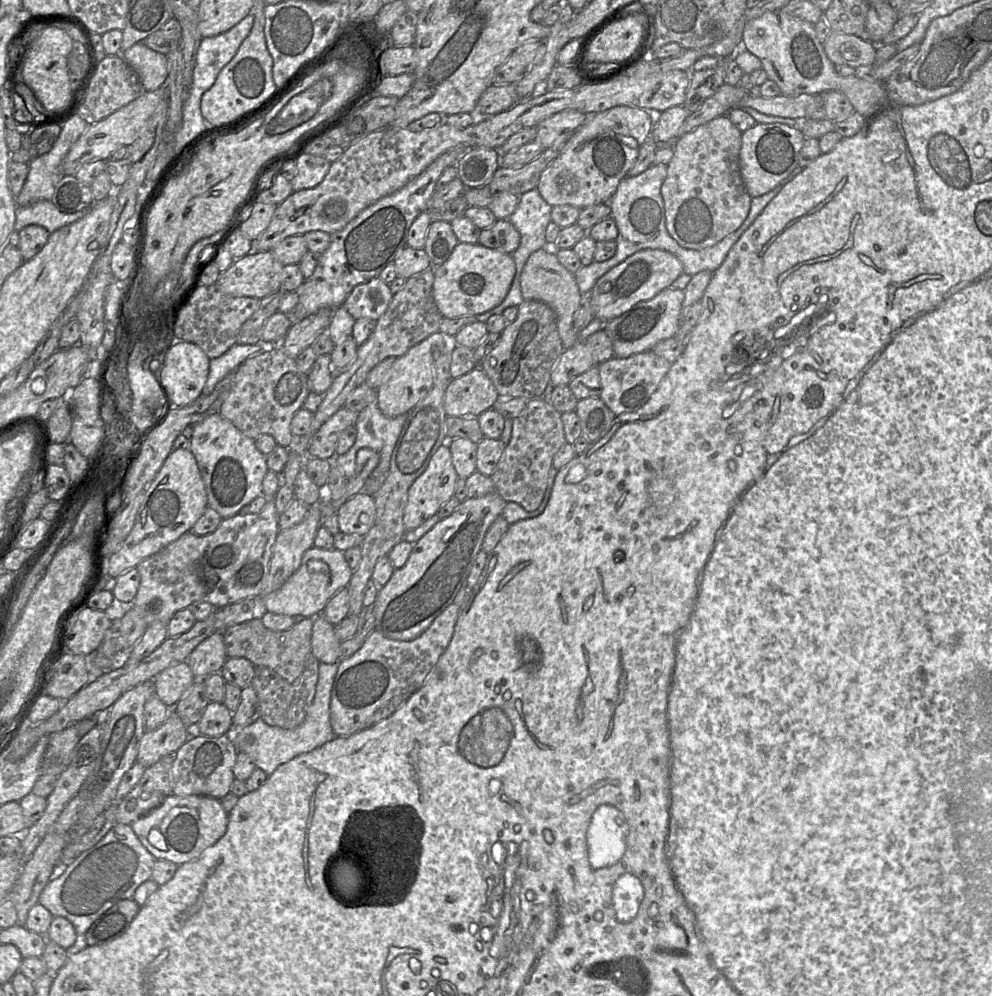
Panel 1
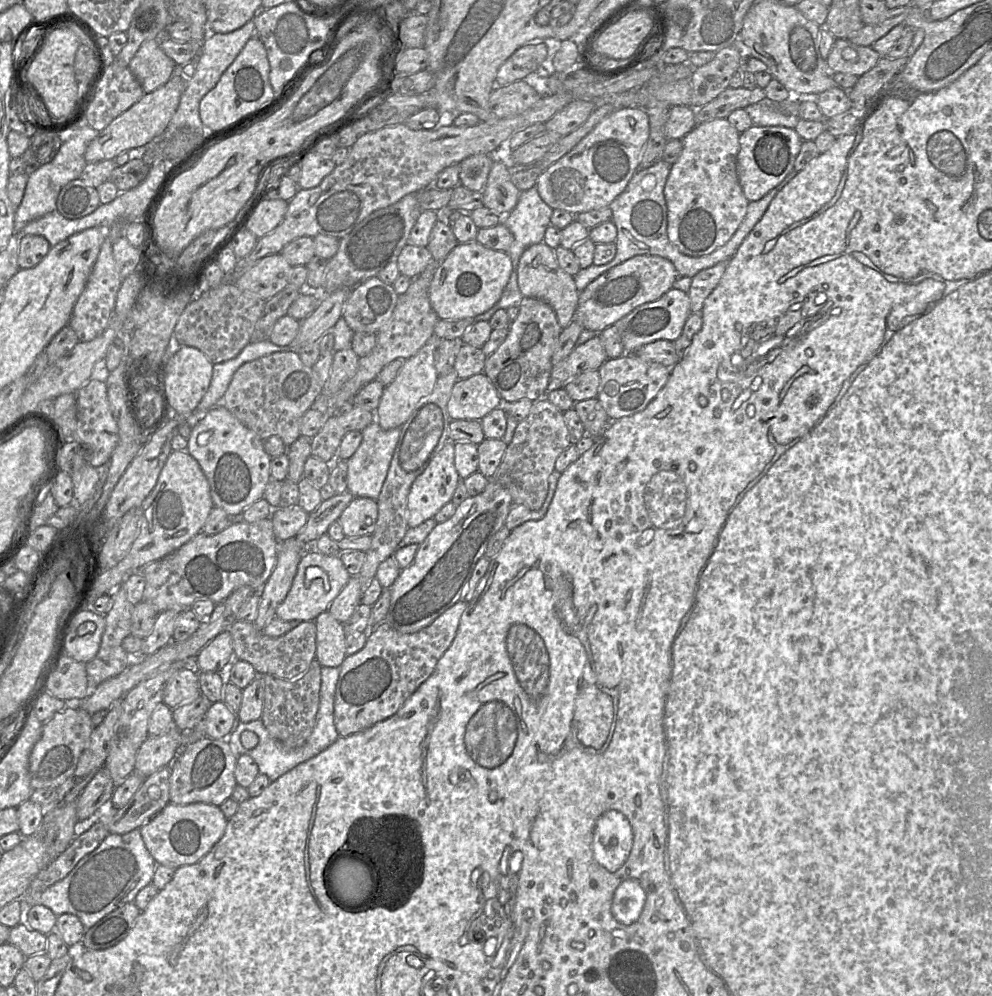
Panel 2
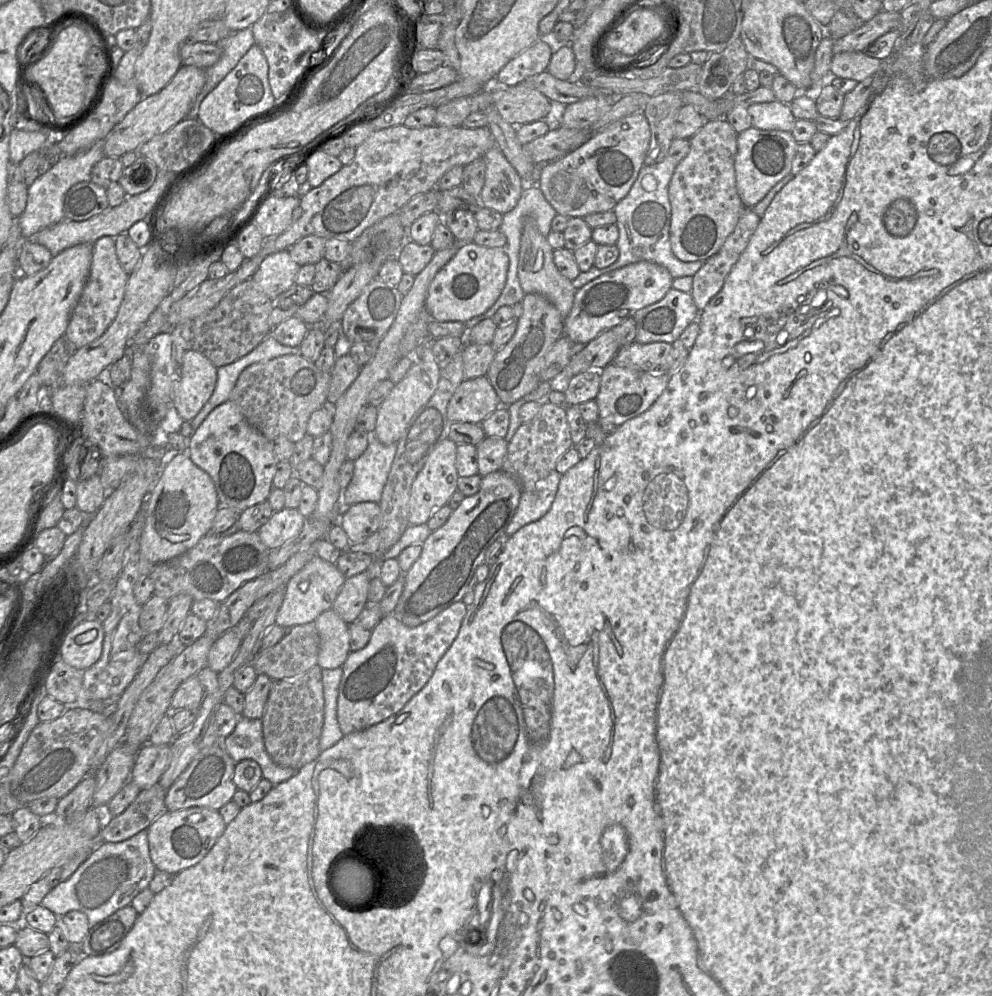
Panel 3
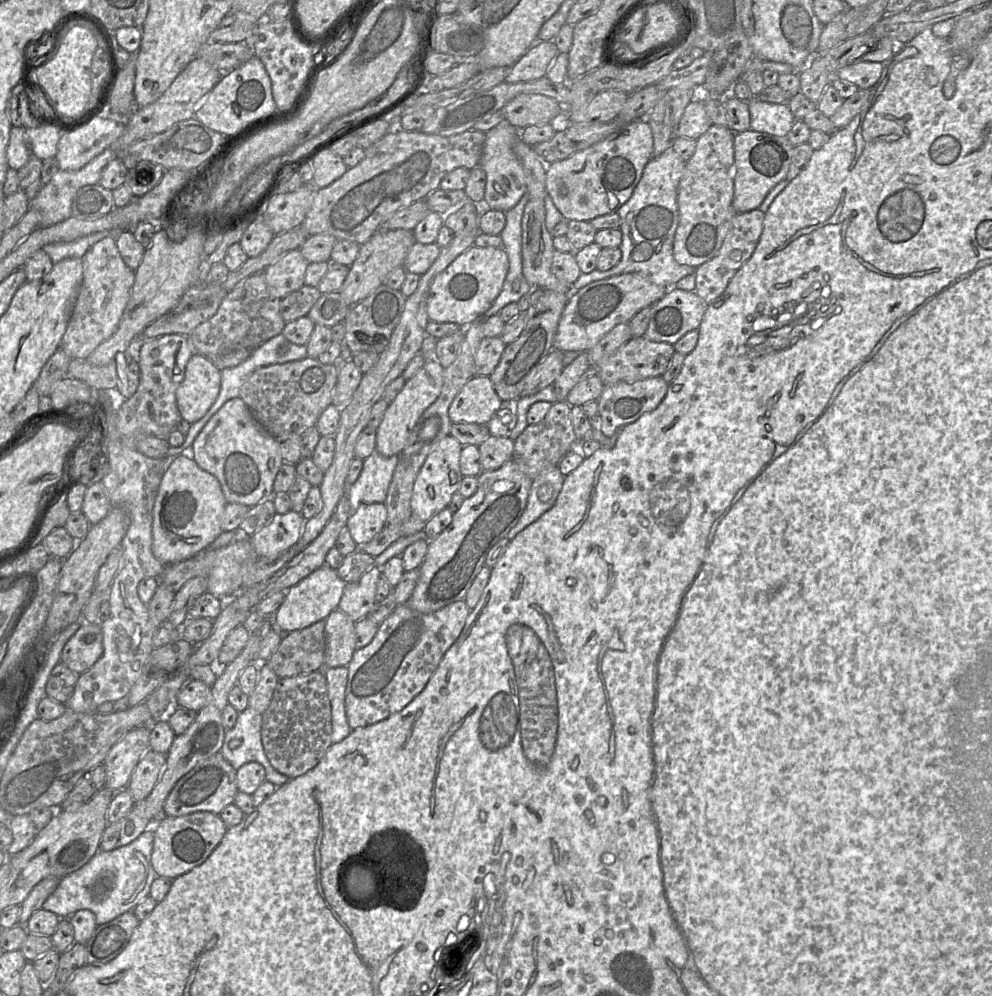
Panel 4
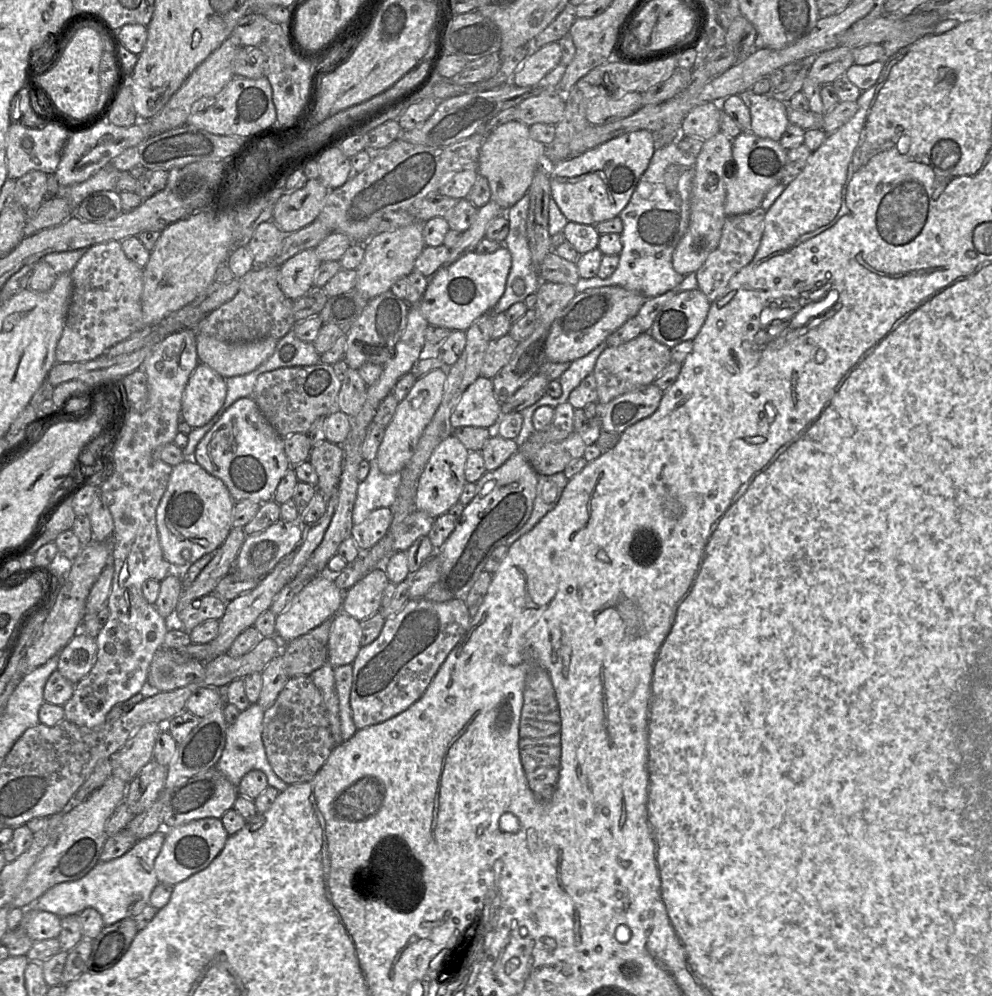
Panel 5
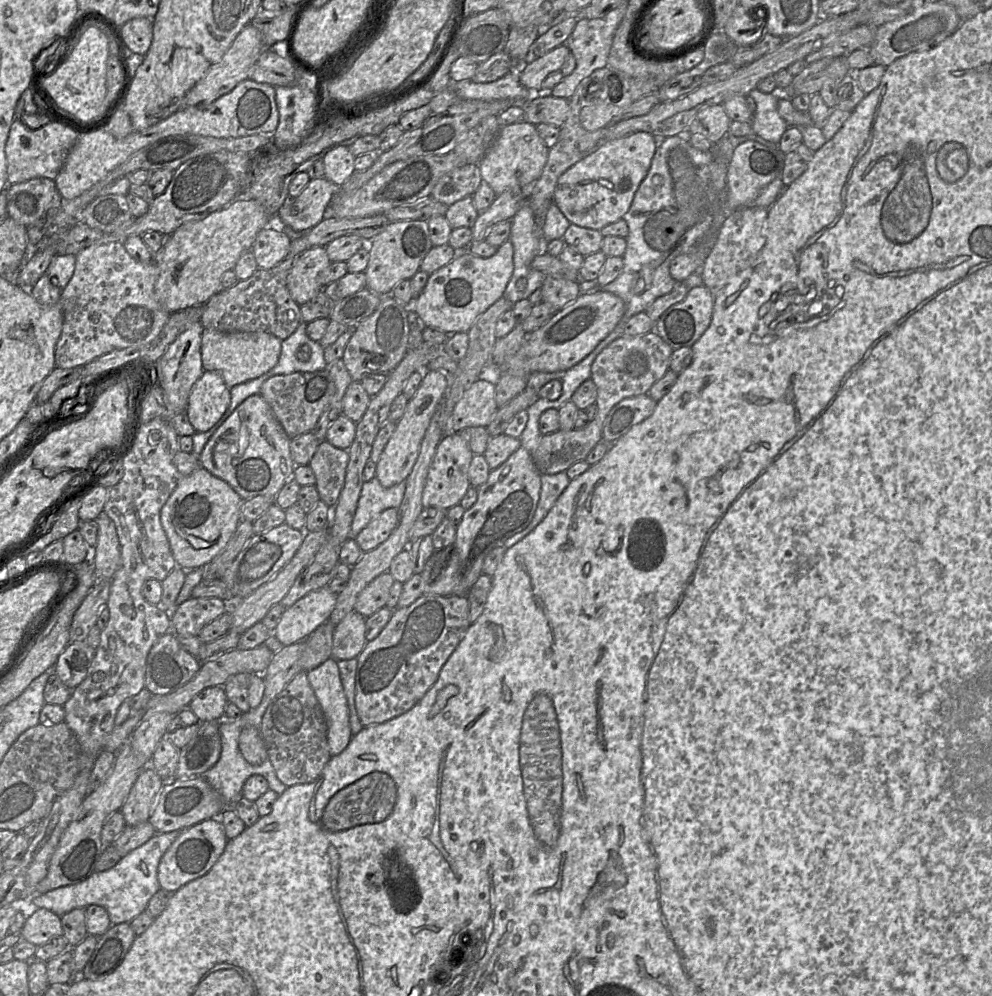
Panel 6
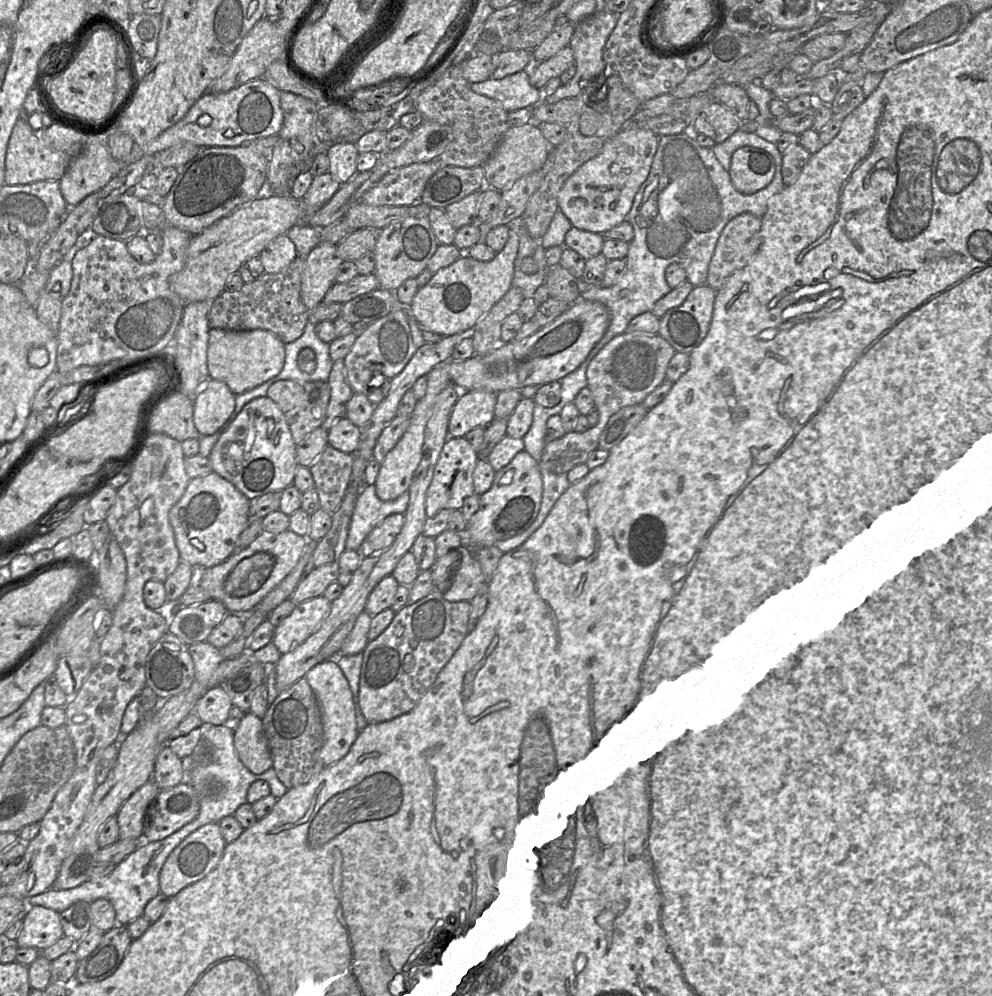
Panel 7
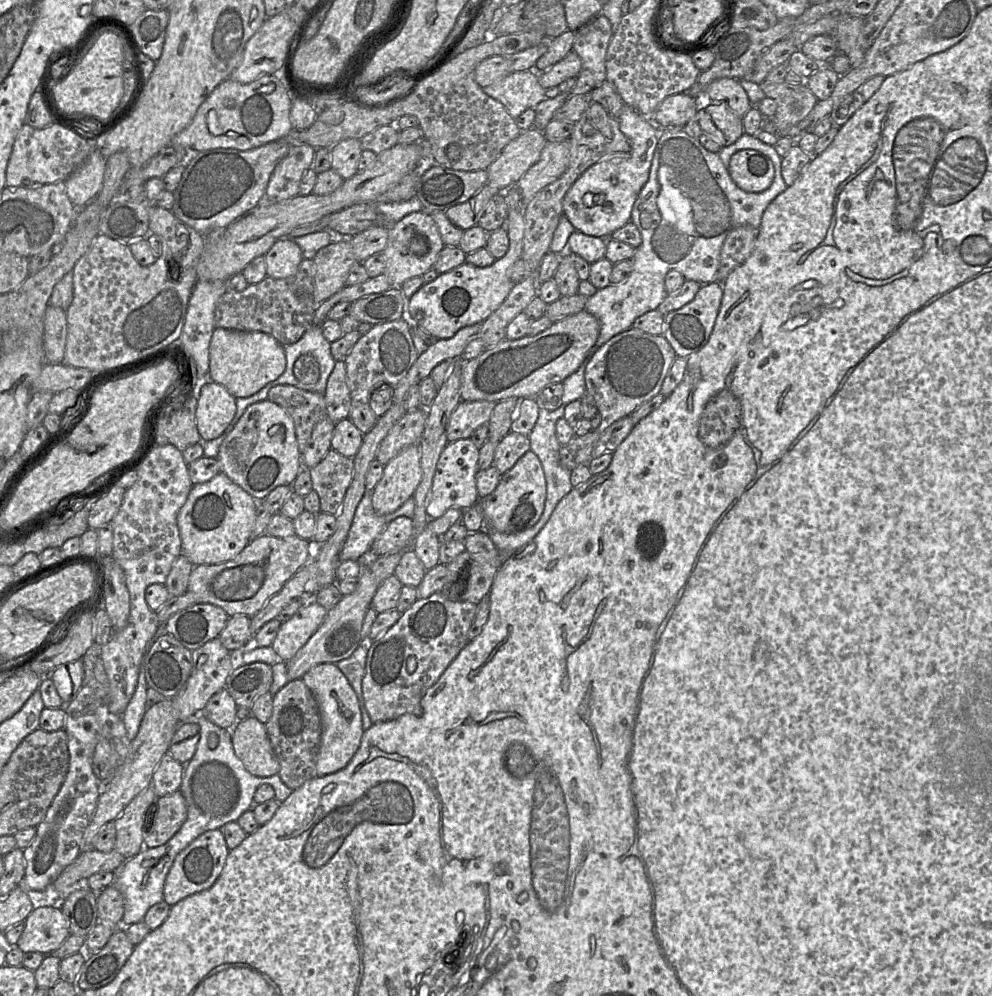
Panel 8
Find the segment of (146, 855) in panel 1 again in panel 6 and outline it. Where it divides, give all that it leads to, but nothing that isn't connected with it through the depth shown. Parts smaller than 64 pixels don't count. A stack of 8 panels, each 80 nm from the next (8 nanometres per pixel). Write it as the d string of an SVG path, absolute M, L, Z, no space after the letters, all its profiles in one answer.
M182 830L167 833L156 833L146 843L123 856L120 861L106 871L94 871L88 878L75 884L50 890L30 899L27 908L44 908L59 917L76 908L86 908L91 904L104 907L113 925L130 923L147 907L150 898L160 889L158 865L163 854L179 837Z

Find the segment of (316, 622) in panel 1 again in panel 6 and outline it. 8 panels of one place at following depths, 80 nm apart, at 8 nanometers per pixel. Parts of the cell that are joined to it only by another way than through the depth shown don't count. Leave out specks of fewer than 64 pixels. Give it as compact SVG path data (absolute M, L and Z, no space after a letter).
M352 611L335 626L331 658L339 661L359 656L367 643L365 621L363 615Z

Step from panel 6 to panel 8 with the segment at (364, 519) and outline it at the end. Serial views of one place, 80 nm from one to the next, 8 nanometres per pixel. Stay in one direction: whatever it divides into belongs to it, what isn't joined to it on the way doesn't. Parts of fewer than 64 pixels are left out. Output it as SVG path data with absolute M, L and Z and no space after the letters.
M366 492L356 508L346 541L339 553L339 561L358 560L362 555L369 554L372 543L387 525L400 516L412 519L414 508L412 497L396 511L379 515L373 508L371 492Z

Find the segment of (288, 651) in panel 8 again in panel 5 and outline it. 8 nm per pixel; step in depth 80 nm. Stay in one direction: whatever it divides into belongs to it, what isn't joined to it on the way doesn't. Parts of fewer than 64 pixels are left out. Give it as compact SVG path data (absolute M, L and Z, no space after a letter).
M321 573L309 581L303 589L294 596L290 604L277 614L275 631L285 641L291 641L322 624L325 620L333 618L342 611L344 592L334 583L333 575Z

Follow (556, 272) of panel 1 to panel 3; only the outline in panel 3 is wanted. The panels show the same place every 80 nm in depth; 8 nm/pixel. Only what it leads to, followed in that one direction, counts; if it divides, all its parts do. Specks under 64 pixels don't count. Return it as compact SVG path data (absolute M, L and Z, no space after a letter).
M526 217L522 230L518 263L520 285L525 294L534 293L546 297L565 319L572 308L577 290L572 281L564 277L557 269L553 252L554 249L549 244L547 237L539 232L536 222L531 217Z

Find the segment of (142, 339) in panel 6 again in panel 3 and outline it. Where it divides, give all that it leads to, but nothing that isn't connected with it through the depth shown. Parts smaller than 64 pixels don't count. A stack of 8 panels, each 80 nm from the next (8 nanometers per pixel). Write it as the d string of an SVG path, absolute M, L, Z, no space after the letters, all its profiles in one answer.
M103 236L93 244L90 274L70 318L65 336L75 349L98 339L113 322L124 299L129 274L119 263L115 237Z

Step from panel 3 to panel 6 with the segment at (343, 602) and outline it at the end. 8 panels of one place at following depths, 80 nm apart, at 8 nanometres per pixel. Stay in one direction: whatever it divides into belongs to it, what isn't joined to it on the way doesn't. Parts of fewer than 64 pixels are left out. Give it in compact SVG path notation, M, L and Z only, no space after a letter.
M387 571L373 579L358 595L354 611L367 618L385 607L394 581Z

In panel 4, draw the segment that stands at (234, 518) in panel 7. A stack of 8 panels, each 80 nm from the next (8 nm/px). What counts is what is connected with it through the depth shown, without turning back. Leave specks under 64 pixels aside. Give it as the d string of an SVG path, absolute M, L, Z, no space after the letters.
M178 455L162 477L153 507L152 552L164 565L190 559L207 548L223 532L222 516L227 501L218 479L201 469L193 459Z

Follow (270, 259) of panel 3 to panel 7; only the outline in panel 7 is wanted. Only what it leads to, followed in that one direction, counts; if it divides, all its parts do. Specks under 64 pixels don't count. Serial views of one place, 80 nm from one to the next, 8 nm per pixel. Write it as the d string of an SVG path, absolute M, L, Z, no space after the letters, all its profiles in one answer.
M321 242L311 250L305 259L301 281L301 299L308 310L321 303L336 283L335 276L342 262L337 244Z

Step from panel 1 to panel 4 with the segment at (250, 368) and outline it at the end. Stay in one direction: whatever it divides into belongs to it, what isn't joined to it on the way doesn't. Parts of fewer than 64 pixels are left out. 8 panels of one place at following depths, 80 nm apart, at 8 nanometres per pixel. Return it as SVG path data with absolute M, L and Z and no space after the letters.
M310 357L264 366L246 377L241 386L239 398L246 404L253 418L273 437L290 433L302 436L309 428L315 427L319 416L328 406L332 405L338 369L338 363L322 364L317 359Z

